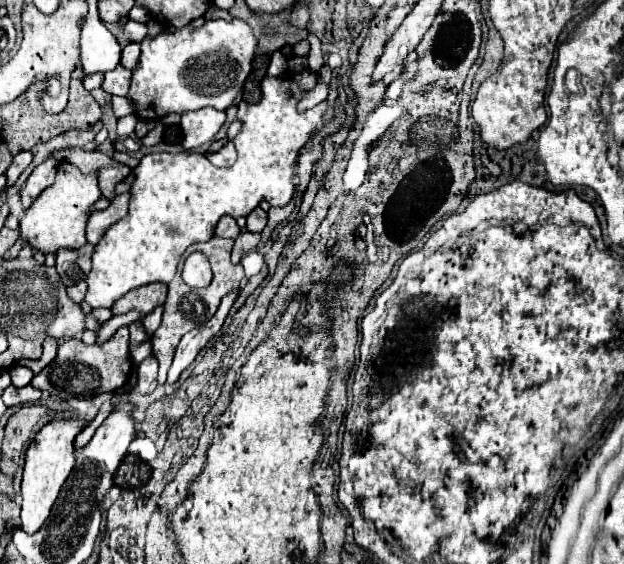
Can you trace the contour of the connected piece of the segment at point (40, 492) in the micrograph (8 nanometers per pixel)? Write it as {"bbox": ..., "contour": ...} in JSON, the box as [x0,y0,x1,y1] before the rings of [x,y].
{"bbox":[22,420,86,534],"contour":[[[52,420],[48,422],[32,440],[26,450],[26,464],[24,464],[24,478],[22,478],[22,530],[34,534],[44,520],[50,516],[50,508],[54,506],[62,484],[66,482],[68,474],[74,468],[74,440],[86,428],[84,420]]]}

